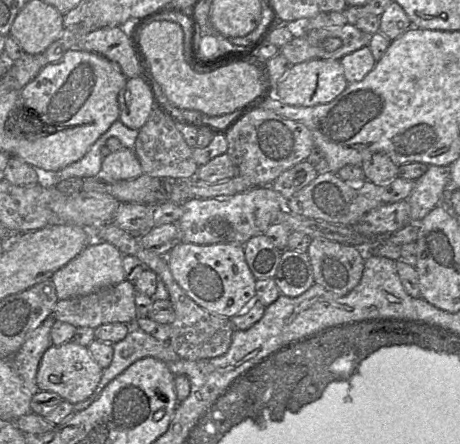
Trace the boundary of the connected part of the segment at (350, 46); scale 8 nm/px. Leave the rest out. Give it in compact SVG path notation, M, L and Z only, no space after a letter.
M353 21L341 26L330 26L305 31L309 44L315 48L315 58L340 60L369 45L371 34L358 29Z

